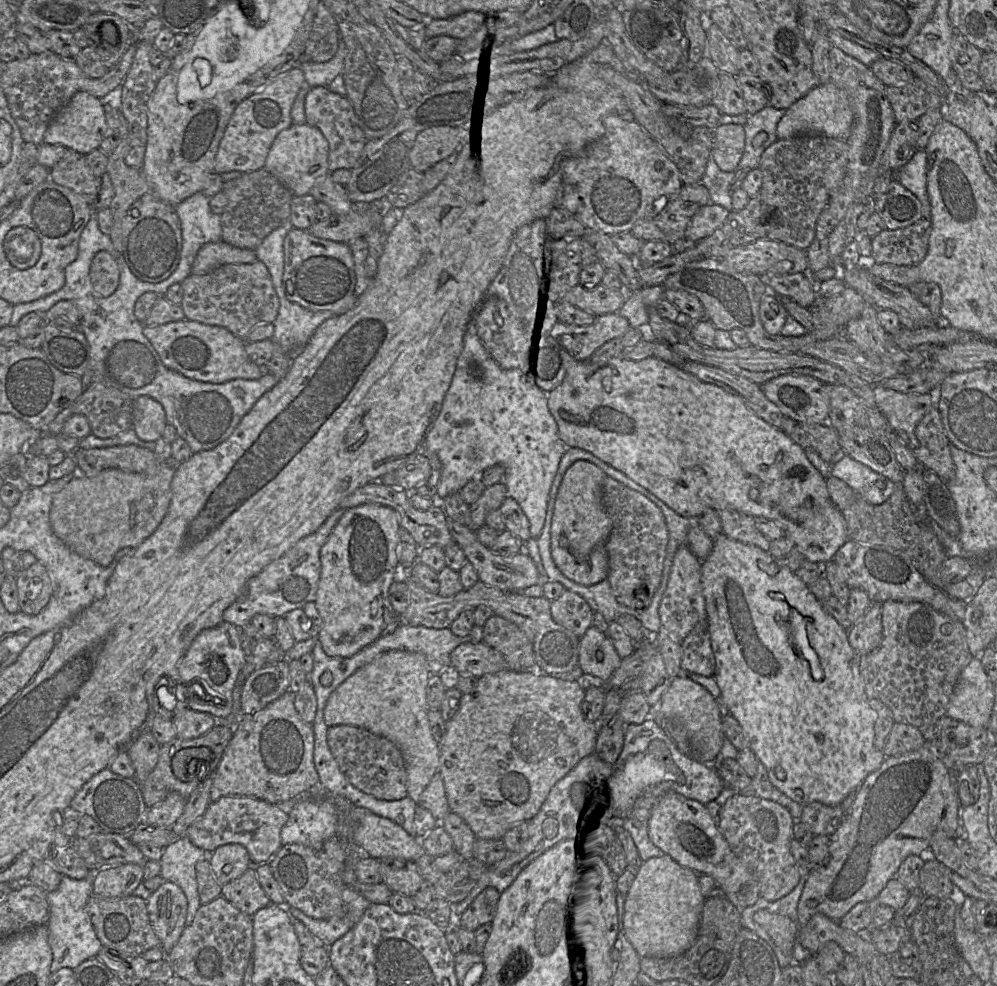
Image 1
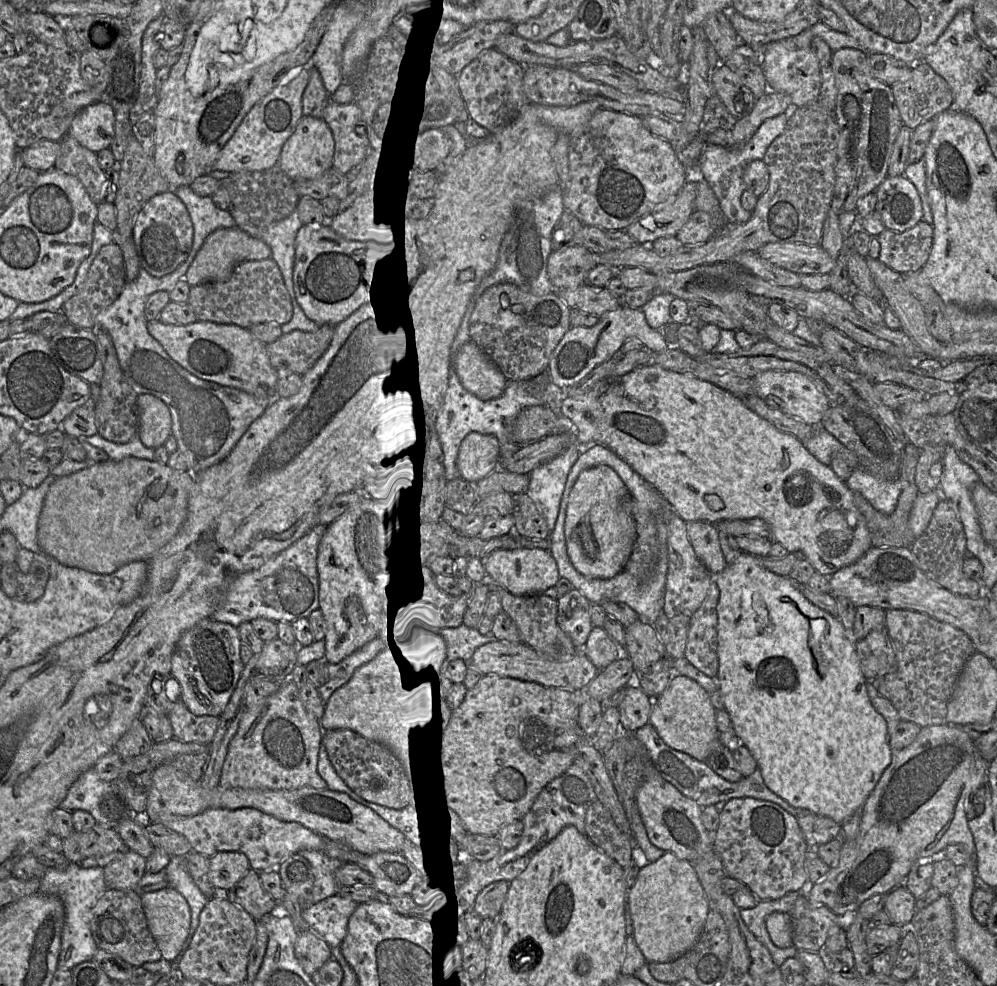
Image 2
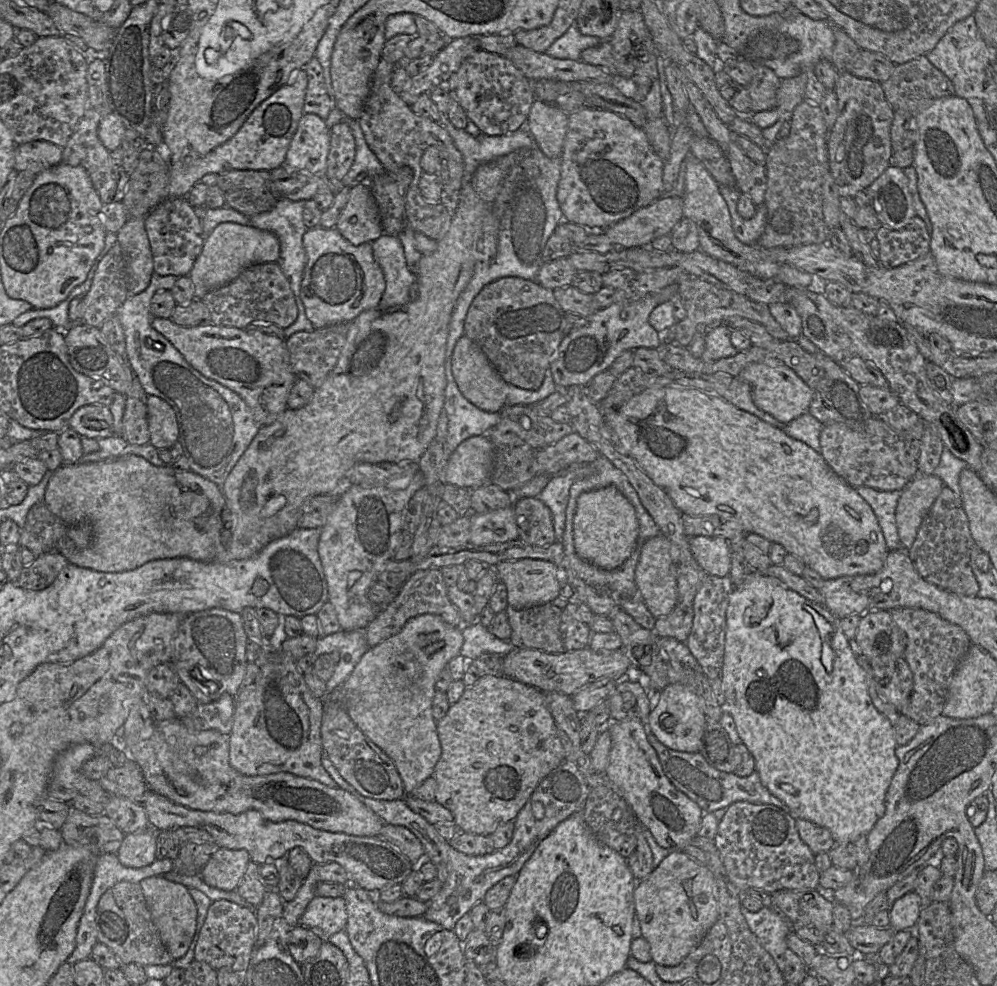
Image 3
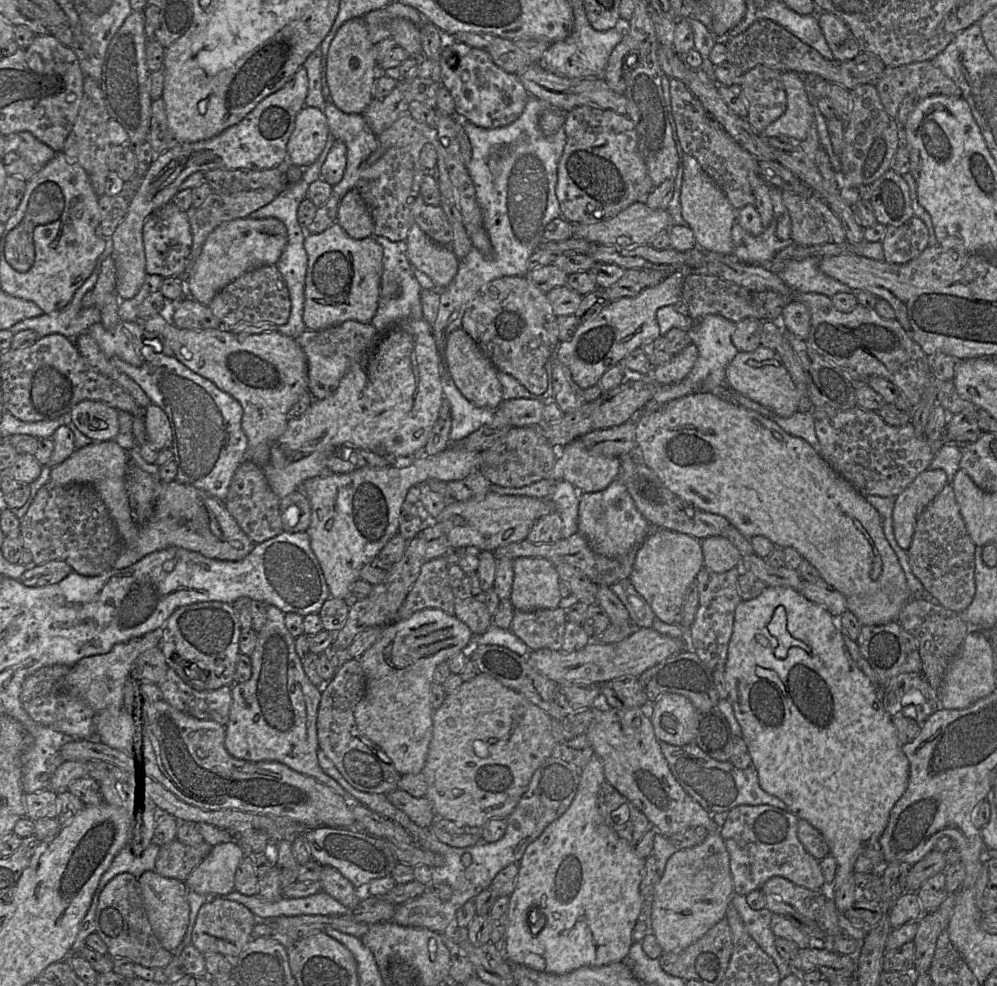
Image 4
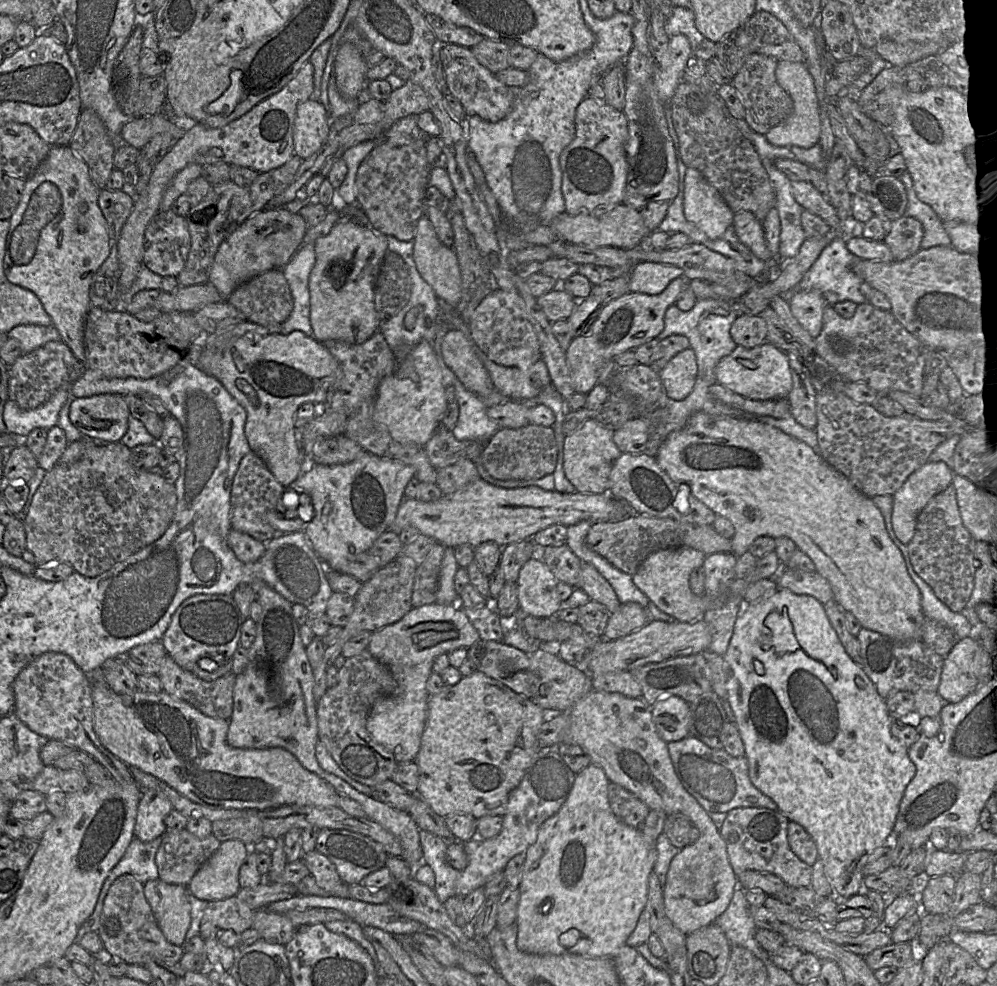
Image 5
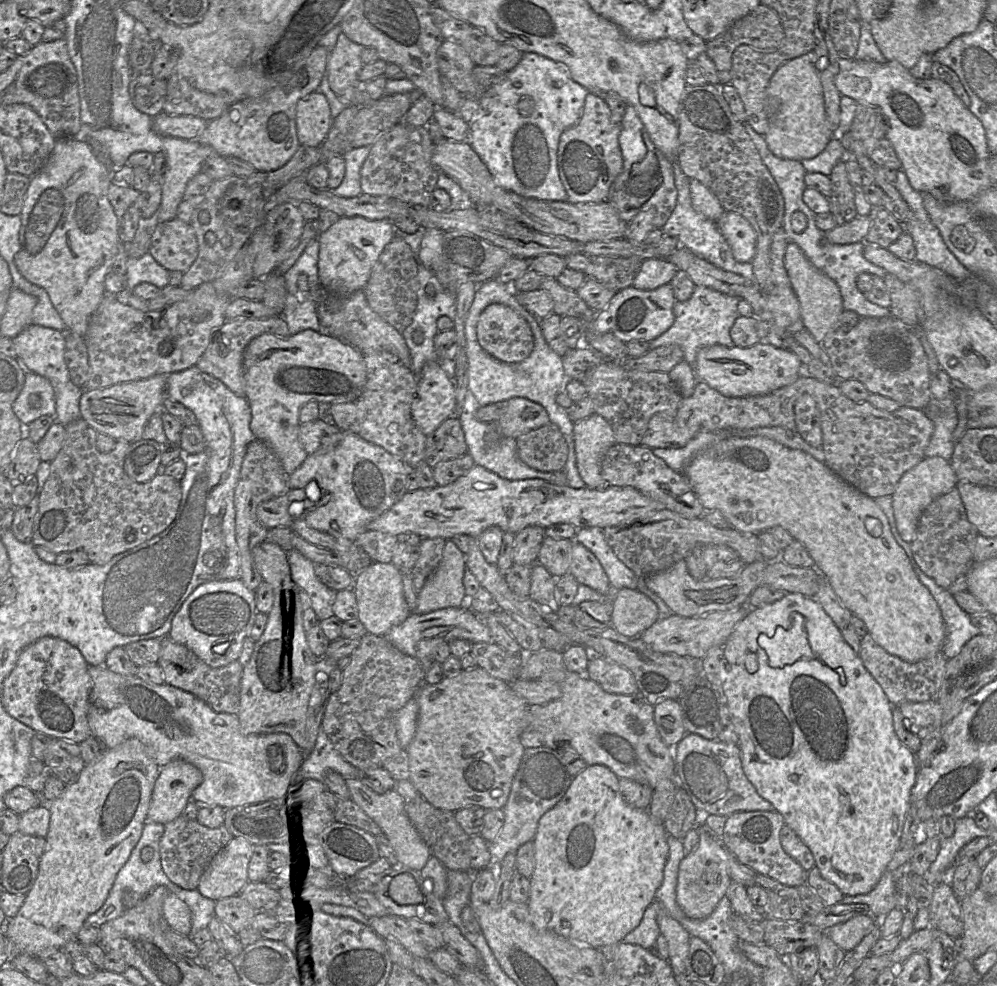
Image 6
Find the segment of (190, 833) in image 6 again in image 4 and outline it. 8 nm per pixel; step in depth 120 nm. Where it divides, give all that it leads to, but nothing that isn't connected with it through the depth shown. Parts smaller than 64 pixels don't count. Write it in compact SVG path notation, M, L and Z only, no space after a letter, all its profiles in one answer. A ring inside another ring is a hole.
M175 839L161 847L155 871L162 877L185 882L193 870L208 856L212 848L213 846L207 842L189 846Z

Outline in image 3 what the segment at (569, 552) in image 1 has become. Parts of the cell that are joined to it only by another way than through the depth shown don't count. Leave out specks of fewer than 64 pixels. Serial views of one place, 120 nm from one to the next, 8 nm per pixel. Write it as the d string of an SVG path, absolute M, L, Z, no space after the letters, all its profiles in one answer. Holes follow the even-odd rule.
M613 485L584 492L577 499L573 540L578 555L606 570L622 565L635 549L639 524L633 505Z

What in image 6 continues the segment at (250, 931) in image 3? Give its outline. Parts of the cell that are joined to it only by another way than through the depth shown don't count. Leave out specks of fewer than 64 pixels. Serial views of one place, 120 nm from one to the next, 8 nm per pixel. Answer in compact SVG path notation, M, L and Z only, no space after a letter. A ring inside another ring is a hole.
M237 895L220 899L215 903L214 916L234 934L248 928L254 914L255 909Z

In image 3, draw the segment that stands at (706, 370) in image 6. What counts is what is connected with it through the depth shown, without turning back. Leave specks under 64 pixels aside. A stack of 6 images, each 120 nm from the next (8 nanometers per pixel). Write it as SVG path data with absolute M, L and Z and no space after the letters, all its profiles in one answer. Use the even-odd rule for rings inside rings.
M777 359L751 363L740 372L738 377L750 384L755 405L783 424L809 412L813 390L793 369Z

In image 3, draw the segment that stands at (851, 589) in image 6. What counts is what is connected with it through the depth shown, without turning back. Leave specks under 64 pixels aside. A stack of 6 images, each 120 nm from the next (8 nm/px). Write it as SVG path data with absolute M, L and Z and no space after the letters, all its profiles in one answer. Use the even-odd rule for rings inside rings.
M650 388L617 410L603 410L625 453L663 488L675 506L691 516L716 515L737 522L746 534L755 533L782 545L824 580L878 572L888 547L871 506L838 476L822 455L802 441L724 398L696 388ZM695 536L690 538L692 554L698 565L709 575L730 575L731 548L723 537Z

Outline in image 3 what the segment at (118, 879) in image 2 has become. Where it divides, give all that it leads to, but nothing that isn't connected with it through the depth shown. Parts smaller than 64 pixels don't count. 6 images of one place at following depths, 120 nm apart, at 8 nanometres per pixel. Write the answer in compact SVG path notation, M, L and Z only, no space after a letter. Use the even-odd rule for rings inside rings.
M151 829L125 834L116 853L119 863L124 867L139 869L155 861L155 834Z

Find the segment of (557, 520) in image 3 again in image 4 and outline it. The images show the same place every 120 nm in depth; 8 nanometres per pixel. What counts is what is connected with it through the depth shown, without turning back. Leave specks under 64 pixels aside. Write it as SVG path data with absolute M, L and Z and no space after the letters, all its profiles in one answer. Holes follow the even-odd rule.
M543 479L521 488L491 484L491 491L499 495L548 498L562 519L562 539L578 532L578 506L580 492L568 481Z

